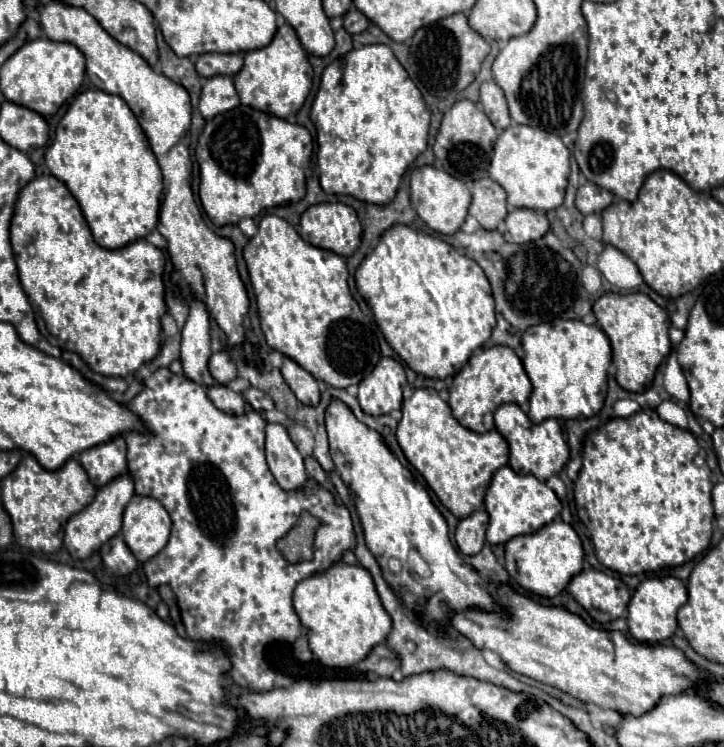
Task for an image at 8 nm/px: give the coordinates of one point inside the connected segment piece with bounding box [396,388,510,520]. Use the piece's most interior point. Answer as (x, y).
(458, 464)

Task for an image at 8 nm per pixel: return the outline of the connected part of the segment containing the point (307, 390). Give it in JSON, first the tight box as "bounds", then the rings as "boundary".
{"bounds":[282,358,320,406],"boundary":[[[284,358],[282,376],[284,376],[286,384],[290,386],[290,390],[296,394],[296,398],[302,404],[306,404],[306,406],[318,406],[318,402],[320,402],[320,390],[318,390],[318,382],[312,378],[310,372],[306,372],[304,368],[300,368],[294,360]]]}

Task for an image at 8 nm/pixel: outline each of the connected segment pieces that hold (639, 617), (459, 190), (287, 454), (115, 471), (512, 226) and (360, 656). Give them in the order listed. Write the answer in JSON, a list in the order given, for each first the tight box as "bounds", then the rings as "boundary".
[{"bounds":[628,576,688,644],"boundary":[[[660,576],[660,578],[644,580],[636,588],[636,592],[628,604],[628,628],[630,628],[630,634],[634,636],[634,640],[638,640],[642,644],[656,644],[660,640],[670,638],[674,634],[674,630],[678,628],[676,612],[686,600],[688,600],[686,584],[674,576]]]},{"bounds":[410,166,470,234],"boundary":[[[422,166],[416,168],[410,176],[410,194],[412,194],[412,206],[422,222],[426,222],[434,232],[438,234],[454,234],[460,230],[460,226],[466,220],[468,206],[470,206],[470,190],[464,182],[456,180],[444,170],[438,170],[434,166]]]},{"bounds":[266,422,306,490],"boundary":[[[276,422],[266,424],[266,462],[276,482],[284,490],[294,490],[304,486],[306,470],[302,454],[292,444],[286,428]]]},{"bounds":[78,436,126,488],"boundary":[[[116,436],[106,444],[84,450],[78,460],[88,472],[92,484],[96,488],[102,488],[110,480],[126,474],[126,442],[124,438]]]},{"bounds":[506,208,548,244],"boundary":[[[512,208],[506,216],[506,230],[514,238],[514,244],[526,244],[532,240],[540,240],[548,232],[548,218],[542,212],[526,210],[526,208]]]},{"bounds":[294,562,392,668],"boundary":[[[338,562],[324,574],[302,580],[294,590],[294,608],[306,628],[310,650],[330,668],[352,668],[360,664],[392,630],[392,618],[380,602],[370,572],[362,566]]]}]

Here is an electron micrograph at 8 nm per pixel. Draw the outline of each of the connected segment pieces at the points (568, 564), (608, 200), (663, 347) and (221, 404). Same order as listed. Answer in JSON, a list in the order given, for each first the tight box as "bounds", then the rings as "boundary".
[{"bounds":[506,518,584,598],"boundary":[[[560,518],[532,534],[516,536],[506,544],[506,570],[510,578],[516,580],[518,586],[524,588],[526,592],[544,598],[554,598],[556,594],[560,594],[568,586],[568,580],[572,580],[576,572],[582,572],[582,562],[584,562],[582,542],[574,528],[562,522]]]},{"bounds":[576,182,614,216],"boundary":[[[586,182],[578,188],[578,194],[576,194],[576,208],[588,216],[588,214],[602,214],[604,208],[608,208],[610,204],[614,202],[614,194],[592,184],[592,182]]]},{"bounds":[594,294,670,392],"boundary":[[[604,294],[594,302],[594,316],[612,344],[612,362],[616,366],[616,382],[628,392],[644,392],[650,388],[660,362],[670,354],[668,338],[670,318],[646,294]]]},{"bounds":[206,384,244,416],"boundary":[[[214,384],[214,386],[208,386],[206,392],[216,408],[220,408],[228,414],[238,414],[238,416],[244,414],[244,398],[240,394],[236,394],[234,390],[230,390],[228,386]]]}]

